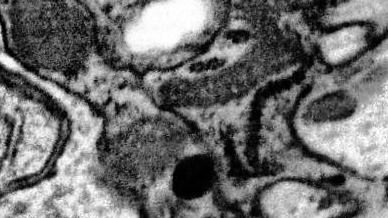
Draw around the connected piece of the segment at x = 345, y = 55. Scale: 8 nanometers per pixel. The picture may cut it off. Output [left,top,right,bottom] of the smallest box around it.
[314,24,372,66]

